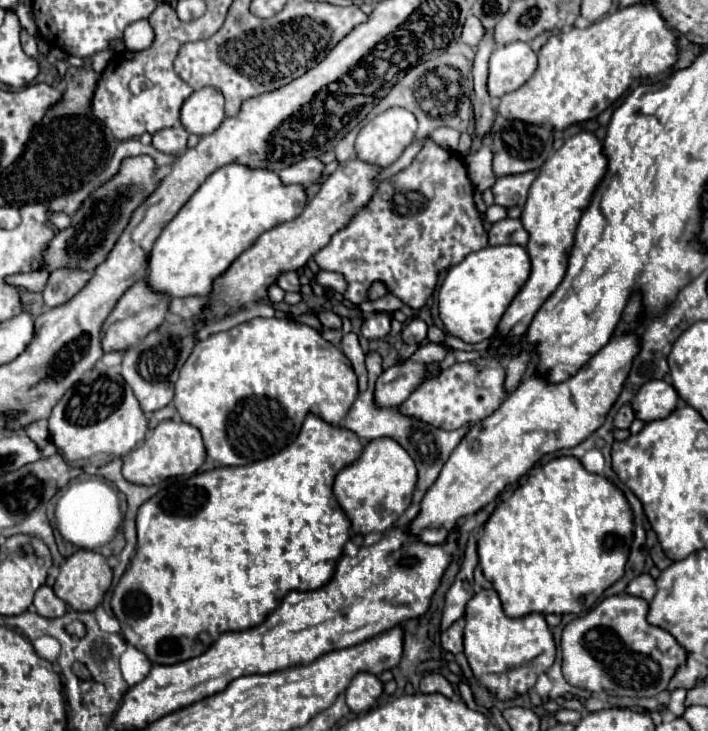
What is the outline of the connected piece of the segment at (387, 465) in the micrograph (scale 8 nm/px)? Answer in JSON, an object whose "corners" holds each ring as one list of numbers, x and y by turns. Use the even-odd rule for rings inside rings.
{"corners":[[373,439,363,449,361,457,335,477,333,493,349,517,353,531,367,535,371,531,383,533,399,521,411,503,415,483,417,469,409,453,393,439]]}

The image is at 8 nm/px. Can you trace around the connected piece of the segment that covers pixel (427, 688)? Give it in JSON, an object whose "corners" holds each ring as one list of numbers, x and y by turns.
{"corners":[[427,673,421,679,421,693,441,693,445,697,453,697,453,687,443,675,437,673]]}

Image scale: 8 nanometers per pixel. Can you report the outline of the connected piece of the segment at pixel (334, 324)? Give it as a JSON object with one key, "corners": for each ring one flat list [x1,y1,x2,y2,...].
{"corners":[[325,311,325,313,321,313,319,315,319,321,321,321,321,325,323,327,327,327,327,329,341,329,341,317,337,317,333,311]]}

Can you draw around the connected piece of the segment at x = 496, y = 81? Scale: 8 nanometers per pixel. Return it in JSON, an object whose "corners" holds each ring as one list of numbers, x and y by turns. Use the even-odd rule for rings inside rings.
{"corners":[[515,41,509,45,499,45,489,59,489,95,503,97,519,89,537,69,537,55,529,43]]}

